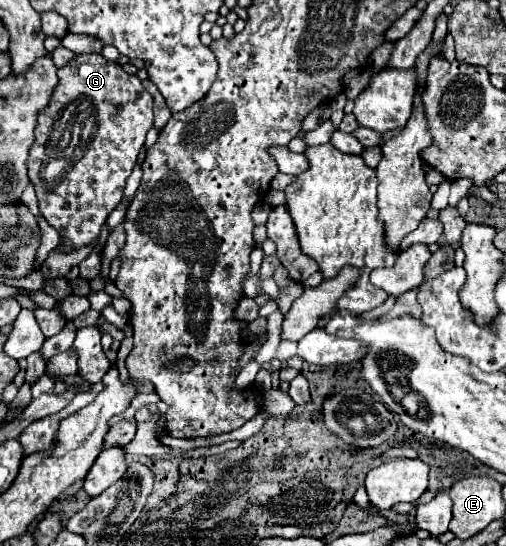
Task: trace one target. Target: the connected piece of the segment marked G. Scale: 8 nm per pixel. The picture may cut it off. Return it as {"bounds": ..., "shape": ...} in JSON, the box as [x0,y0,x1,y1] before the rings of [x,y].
{"bounds":[27,53,153,249],"shape":[[[89,53],[89,55],[77,55],[71,63],[67,63],[65,67],[57,69],[57,77],[59,77],[59,83],[55,85],[53,93],[51,93],[51,101],[49,101],[49,107],[39,115],[39,123],[35,127],[35,141],[31,145],[31,151],[29,151],[29,161],[27,161],[27,167],[29,167],[29,177],[31,177],[31,183],[35,187],[35,193],[37,193],[37,199],[39,199],[39,211],[41,215],[47,219],[47,223],[57,229],[57,233],[63,237],[63,239],[69,239],[73,243],[73,249],[81,249],[81,247],[87,247],[91,245],[99,233],[101,233],[101,227],[105,225],[109,213],[119,205],[121,197],[123,197],[123,187],[125,187],[125,179],[131,175],[131,169],[135,167],[135,161],[137,161],[137,155],[139,155],[139,149],[141,145],[145,143],[145,135],[149,131],[149,127],[153,125],[153,97],[145,91],[145,87],[141,85],[139,77],[137,75],[129,75],[121,69],[119,63],[109,63],[105,61],[99,53]]]}

